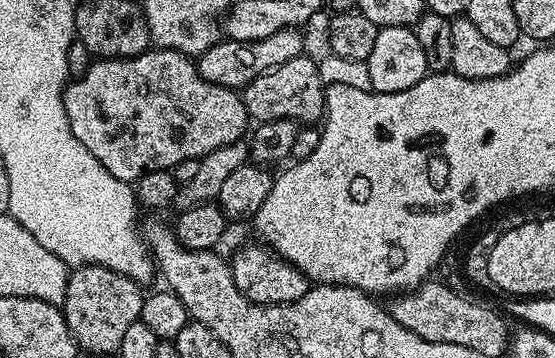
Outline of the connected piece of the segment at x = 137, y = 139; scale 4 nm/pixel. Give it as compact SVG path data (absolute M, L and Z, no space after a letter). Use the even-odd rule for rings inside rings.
M151 47L136 57L109 57L90 63L92 65L76 81L74 78L64 88L63 106L69 127L81 147L85 147L113 179L135 183L147 172L174 170L177 163L209 155L240 140L242 133L248 132L249 118L242 96L234 89L201 79L198 64L176 49Z

